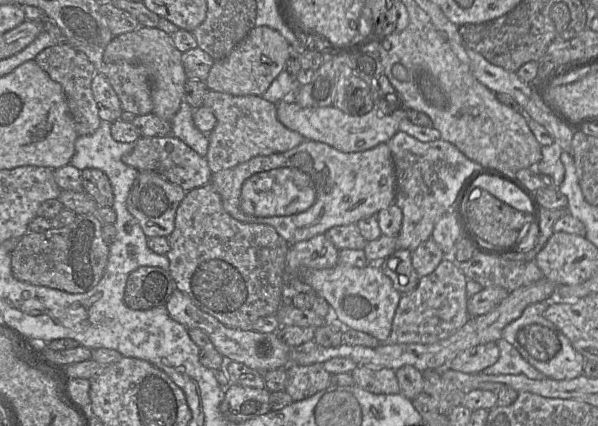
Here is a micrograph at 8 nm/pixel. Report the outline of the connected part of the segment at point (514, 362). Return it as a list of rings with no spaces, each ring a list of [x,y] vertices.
[[[503,337],[496,343],[500,350],[500,357],[495,364],[485,368],[481,373],[485,375],[524,375],[534,380],[543,380],[547,378],[542,372],[530,365],[517,349]]]

